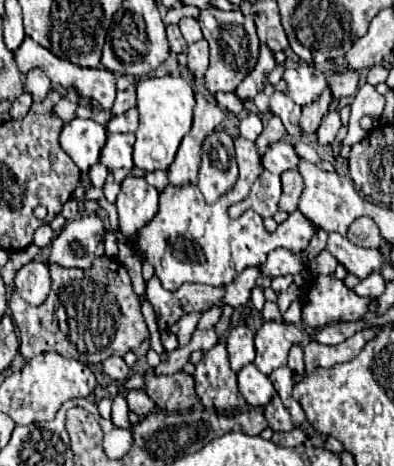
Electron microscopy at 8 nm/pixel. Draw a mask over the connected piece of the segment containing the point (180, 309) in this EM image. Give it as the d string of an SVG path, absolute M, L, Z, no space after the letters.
M157 276L145 282L145 296L153 304L155 314L167 326L173 326L181 316L189 312L207 312L211 310L225 294L223 286L207 284L181 284L179 290L165 290Z

